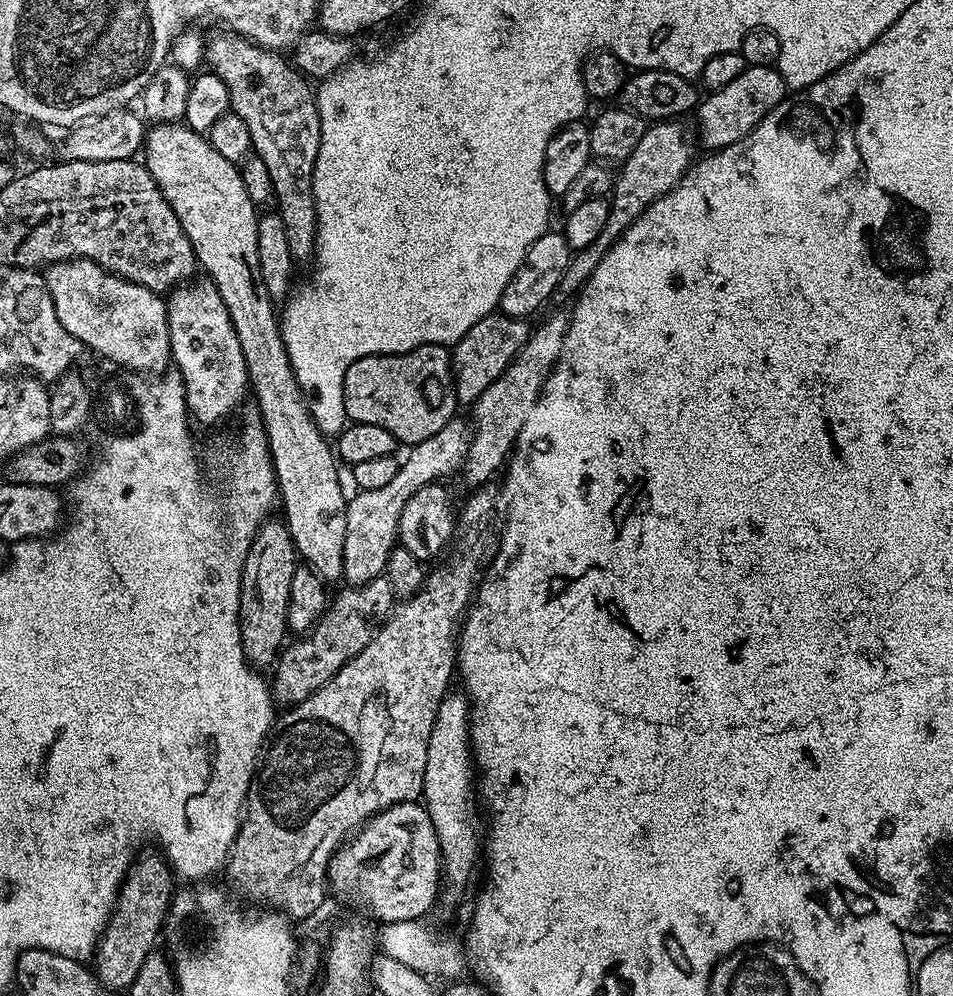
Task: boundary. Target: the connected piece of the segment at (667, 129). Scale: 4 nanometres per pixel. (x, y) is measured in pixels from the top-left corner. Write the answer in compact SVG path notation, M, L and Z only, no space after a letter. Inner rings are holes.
M676 122L653 123L651 127L649 127L647 134L642 138L642 142L638 142L638 146L636 147L636 149L634 149L634 151L629 154L627 160L623 161L622 168L624 168L624 170L621 172L620 176L618 174L618 177L615 179L614 191L611 193L610 196L610 207L608 209L608 217L606 218L606 227L605 229L602 230L602 234L600 234L596 239L596 241L593 242L592 244L596 248L600 248L600 252L603 256L606 255L606 253L608 253L610 249L612 249L612 247L614 246L614 242L617 240L617 238L620 237L626 231L626 229L629 228L631 224L634 223L634 221L636 221L637 218L639 218L644 213L645 210L648 209L648 207L652 205L654 201L660 198L662 194L666 194L667 192L669 192L669 190L671 190L671 188L674 185L678 184L680 182L680 179L684 177L685 172L688 171L690 167L690 159L688 160L688 146L684 142L683 130L680 129L679 126L676 124L679 123Z

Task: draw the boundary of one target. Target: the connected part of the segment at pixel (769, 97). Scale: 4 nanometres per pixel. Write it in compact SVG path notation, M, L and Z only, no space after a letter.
M749 66L745 72L738 74L738 78L734 78L734 82L730 82L730 86L705 95L694 112L701 142L708 150L719 150L750 134L750 130L754 130L754 126L758 126L758 122L762 122L774 106L784 101L784 84L786 88L785 77L775 67Z

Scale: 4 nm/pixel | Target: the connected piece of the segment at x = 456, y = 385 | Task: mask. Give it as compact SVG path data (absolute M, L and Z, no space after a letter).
M503 314L487 316L482 318L482 322L475 324L451 349L452 391L456 394L457 405L475 404L482 390L486 390L490 382L497 380L506 370L506 366L510 366L510 362L519 354L529 338L530 328L524 324L527 323L523 319Z

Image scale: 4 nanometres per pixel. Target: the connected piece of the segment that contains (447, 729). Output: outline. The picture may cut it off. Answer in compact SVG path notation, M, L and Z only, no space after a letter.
M447 695L440 701L436 712L435 724L427 744L424 762L423 786L421 797L431 825L438 834L443 881L440 895L434 906L436 914L444 918L452 917L458 910L468 886L470 872L478 854L476 832L470 823L470 770L472 759L470 751L470 706L461 696Z

